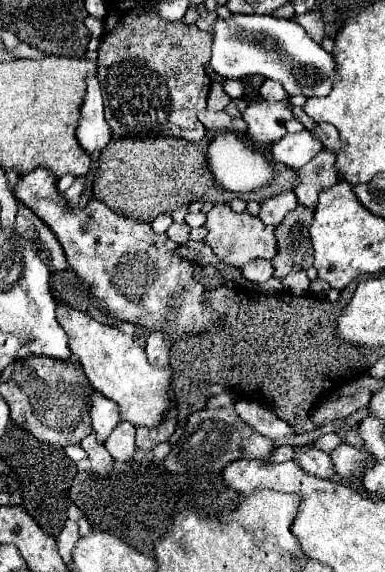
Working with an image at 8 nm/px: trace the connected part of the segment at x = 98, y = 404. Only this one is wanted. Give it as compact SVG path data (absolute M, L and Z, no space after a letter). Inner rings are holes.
M100 393L92 395L92 407L90 407L90 417L92 417L92 427L98 435L98 439L104 443L112 429L120 423L120 413L118 405L110 399L106 399Z

